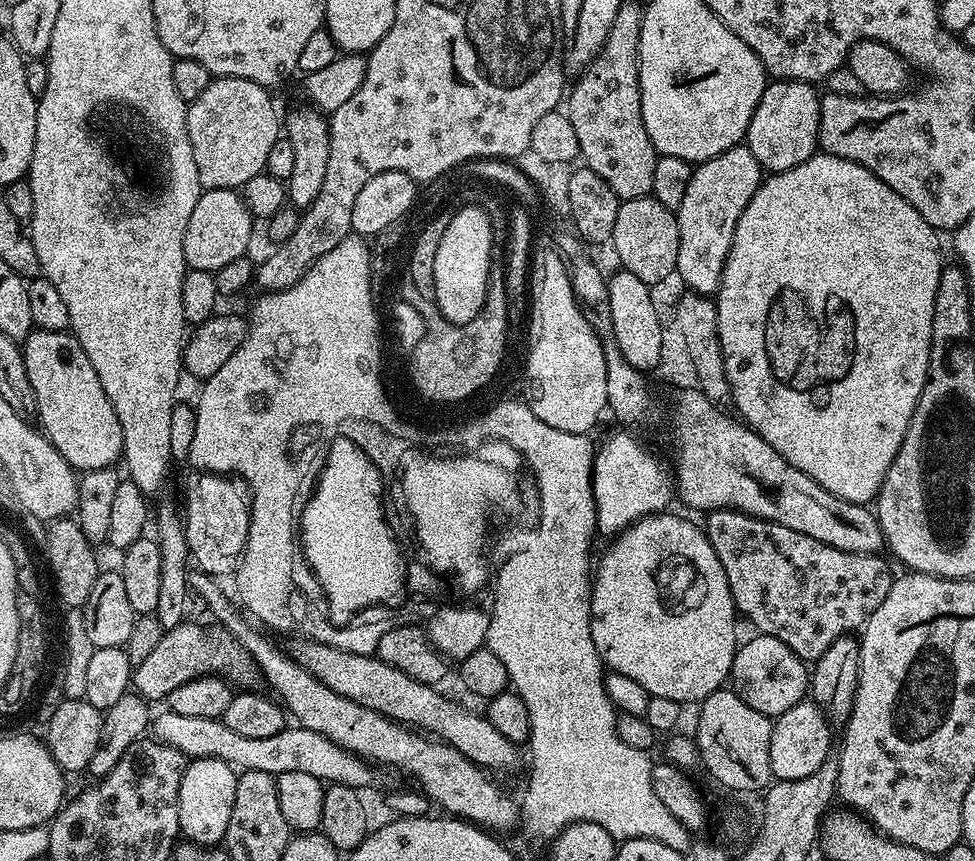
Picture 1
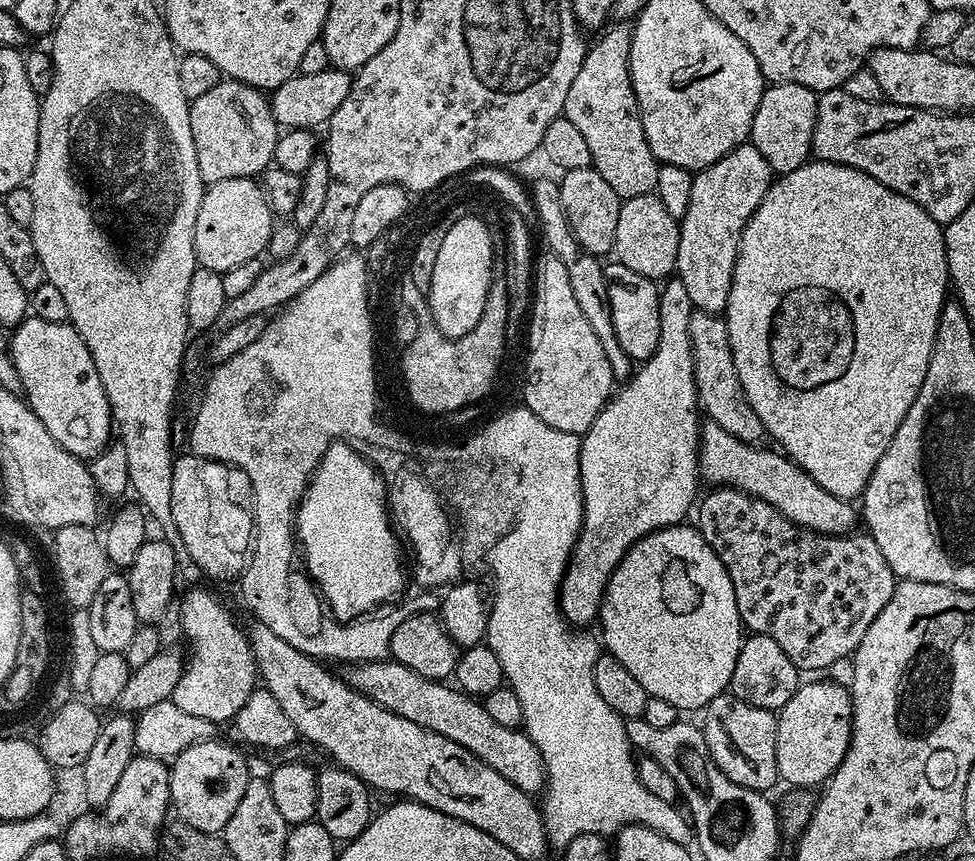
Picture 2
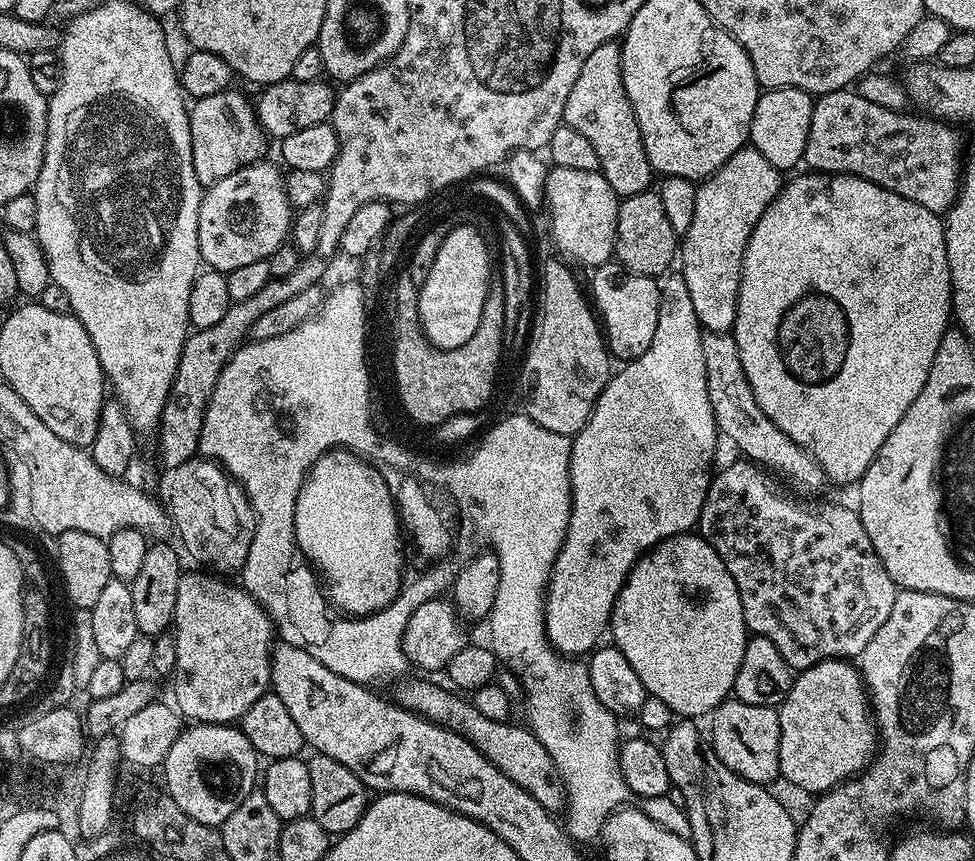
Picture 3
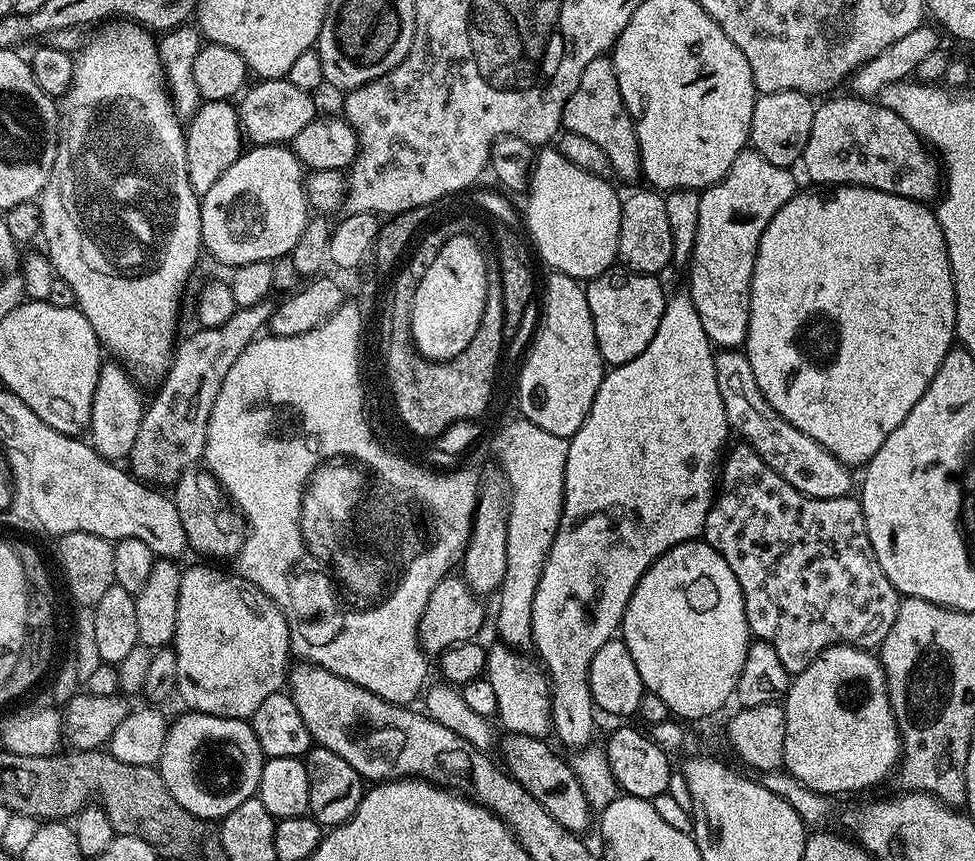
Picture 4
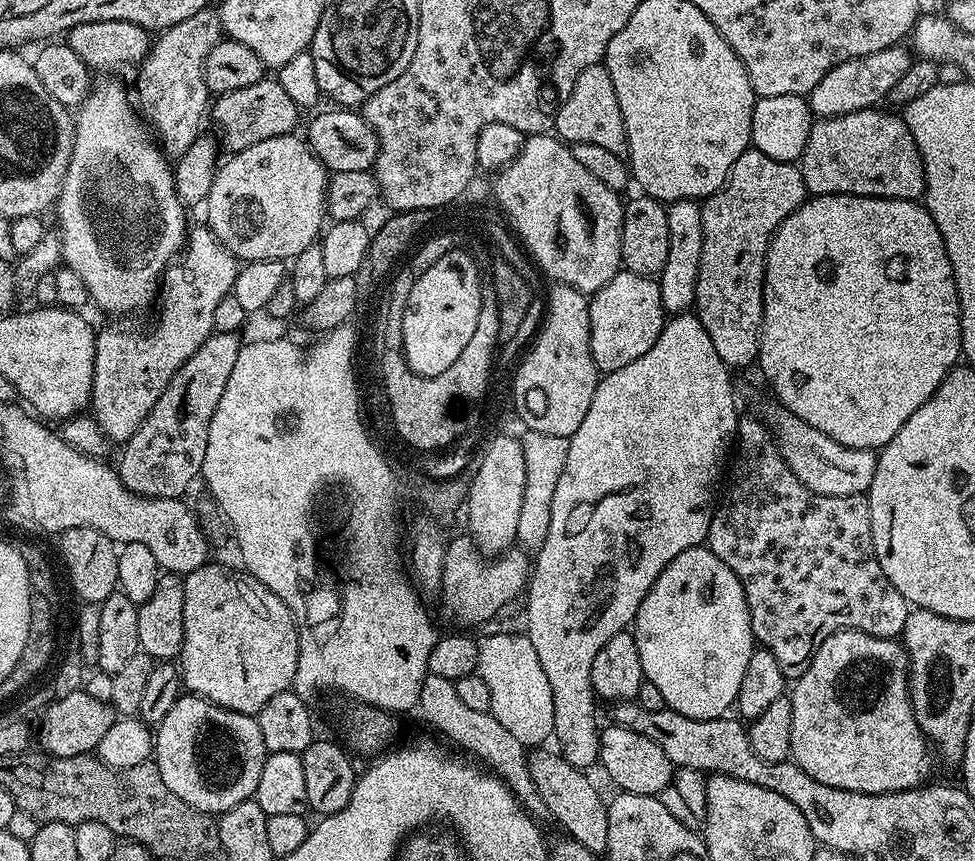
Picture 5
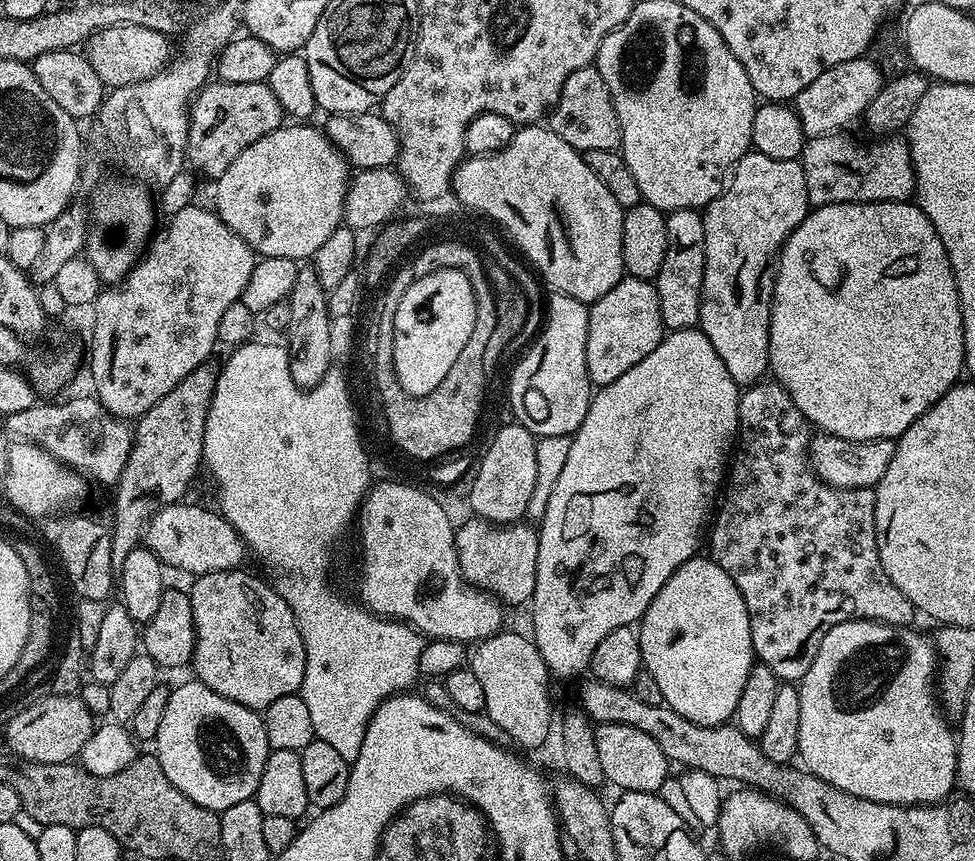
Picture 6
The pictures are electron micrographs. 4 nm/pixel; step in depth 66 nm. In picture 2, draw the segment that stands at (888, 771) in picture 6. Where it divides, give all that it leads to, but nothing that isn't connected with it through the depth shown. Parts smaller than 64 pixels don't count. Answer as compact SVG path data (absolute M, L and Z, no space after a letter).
M812 678L809 682L801 683L796 693L790 698L790 702L786 702L786 706L782 706L778 710L776 718L776 757L778 758L778 770L780 771L779 779L784 780L788 784L793 784L796 788L812 788L823 785L834 774L834 770L838 770L838 766L844 758L846 758L846 750L850 746L850 738L852 737L852 698L847 687L844 688L840 684L835 684L832 680L816 680L820 678Z

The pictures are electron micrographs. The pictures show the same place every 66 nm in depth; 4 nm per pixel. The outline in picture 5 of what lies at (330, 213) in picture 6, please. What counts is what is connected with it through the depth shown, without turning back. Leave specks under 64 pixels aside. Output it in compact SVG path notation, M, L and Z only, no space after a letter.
M289 134L266 138L266 142L254 142L254 146L246 146L246 150L231 153L227 158L229 160L225 164L223 161L217 167L216 177L212 180L206 201L206 227L215 234L227 252L231 252L240 262L288 262L293 256L302 254L306 246L317 243L326 224L326 197L330 173L301 137L299 140L296 134Z

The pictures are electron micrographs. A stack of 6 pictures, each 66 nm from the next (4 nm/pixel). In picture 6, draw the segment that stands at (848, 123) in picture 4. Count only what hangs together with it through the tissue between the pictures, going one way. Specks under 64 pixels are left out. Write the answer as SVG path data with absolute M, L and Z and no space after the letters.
M843 131L833 132L830 136L813 136L804 145L802 163L806 174L806 190L809 205L821 208L827 204L842 202L905 202L913 199L916 190L916 175L910 158L907 139L892 134L887 138L876 138L873 144L863 144L852 136L844 136Z

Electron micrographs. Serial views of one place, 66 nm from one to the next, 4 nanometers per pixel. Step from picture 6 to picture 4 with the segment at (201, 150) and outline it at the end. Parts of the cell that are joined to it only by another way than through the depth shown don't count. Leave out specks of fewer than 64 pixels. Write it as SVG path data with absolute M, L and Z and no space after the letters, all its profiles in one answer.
M287 78L260 80L252 89L250 88L239 97L238 111L241 129L253 145L287 145L305 126L310 126L310 122L315 120L318 115L316 104L312 101L315 100L313 93L298 90Z

